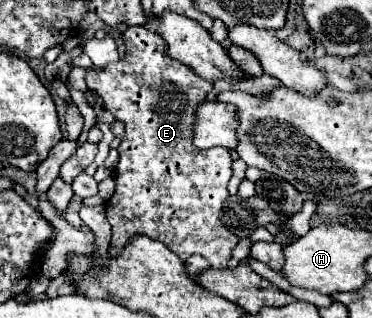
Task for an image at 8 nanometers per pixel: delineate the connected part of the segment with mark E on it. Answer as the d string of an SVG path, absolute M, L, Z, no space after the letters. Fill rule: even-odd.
M129 27L123 33L123 39L127 47L125 59L119 59L115 65L107 65L103 71L87 69L85 77L87 87L95 89L95 93L105 101L105 109L125 123L125 135L117 149L117 187L113 197L105 203L105 215L113 227L111 247L121 251L135 235L147 235L149 239L159 239L167 245L181 261L199 253L211 263L211 267L225 269L233 247L239 243L239 237L223 227L219 219L223 201L229 197L227 181L231 179L231 155L221 149L201 151L191 143L195 131L195 107L205 101L213 85L195 75L181 61L169 57L167 43L161 35L151 33L145 27Z

